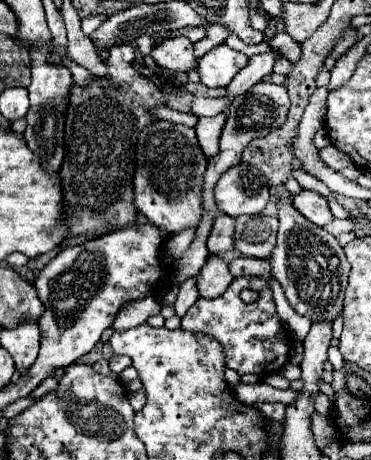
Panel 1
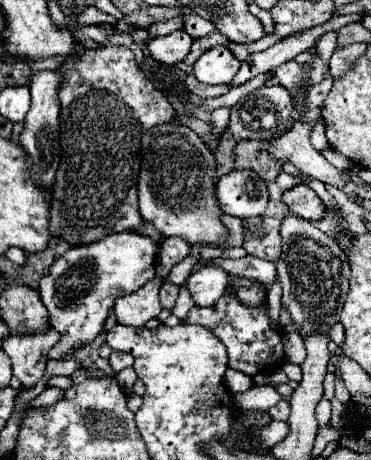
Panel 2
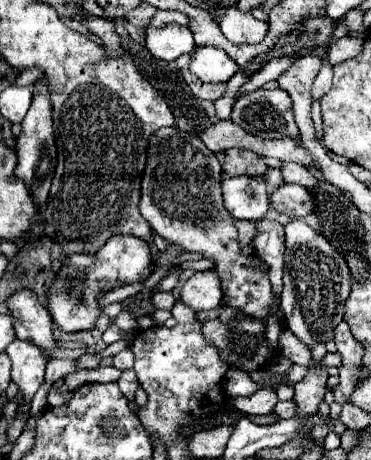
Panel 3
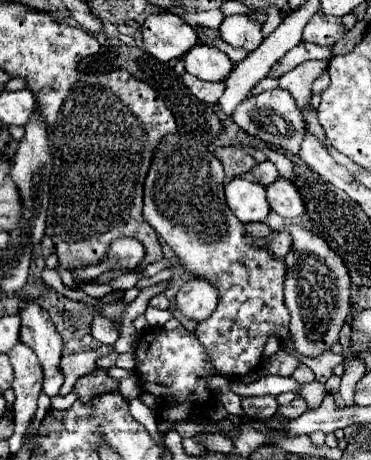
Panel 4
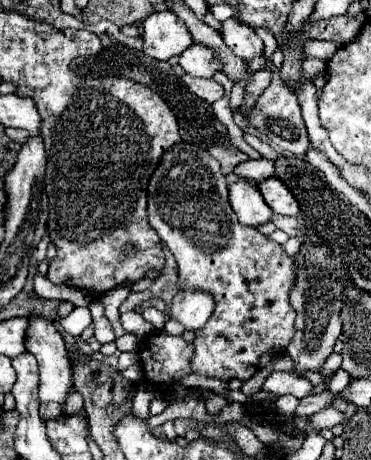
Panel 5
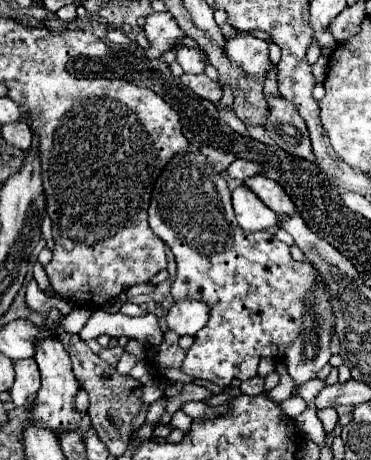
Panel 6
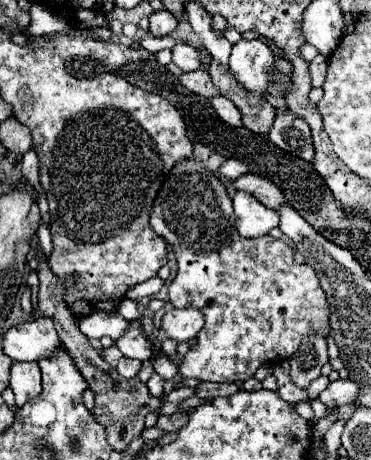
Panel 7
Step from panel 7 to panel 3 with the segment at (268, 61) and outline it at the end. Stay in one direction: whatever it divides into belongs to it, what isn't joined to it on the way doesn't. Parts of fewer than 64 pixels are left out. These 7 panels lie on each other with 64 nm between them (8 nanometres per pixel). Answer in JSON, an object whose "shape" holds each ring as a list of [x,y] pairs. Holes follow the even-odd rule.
{"shape":[[[228,8],[220,22],[220,30],[232,44],[258,44],[268,34],[268,24],[256,20],[252,14]]]}

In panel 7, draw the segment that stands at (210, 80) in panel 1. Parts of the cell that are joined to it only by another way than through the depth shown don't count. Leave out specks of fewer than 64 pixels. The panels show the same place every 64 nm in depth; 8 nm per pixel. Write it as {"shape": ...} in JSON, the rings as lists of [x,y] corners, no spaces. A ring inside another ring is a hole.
{"shape":[[[178,42],[172,48],[172,62],[182,72],[190,72],[190,70],[198,70],[200,68],[200,58],[196,58],[196,50],[190,44],[182,44],[182,42]]]}

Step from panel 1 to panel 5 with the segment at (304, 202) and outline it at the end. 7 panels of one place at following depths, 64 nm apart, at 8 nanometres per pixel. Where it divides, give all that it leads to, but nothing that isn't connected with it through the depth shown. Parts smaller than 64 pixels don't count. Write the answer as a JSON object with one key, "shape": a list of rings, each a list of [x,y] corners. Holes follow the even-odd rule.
{"shape":[[[268,178],[256,184],[262,198],[266,200],[266,204],[276,212],[276,214],[284,214],[284,216],[298,216],[300,208],[296,204],[296,198],[292,196],[292,192],[288,192],[288,188],[284,188],[284,184],[280,184],[280,180],[276,178]]]}

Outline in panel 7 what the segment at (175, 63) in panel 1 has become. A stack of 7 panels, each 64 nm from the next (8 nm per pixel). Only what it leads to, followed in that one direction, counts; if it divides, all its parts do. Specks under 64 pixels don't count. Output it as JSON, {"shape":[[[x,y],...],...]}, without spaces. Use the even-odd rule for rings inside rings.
{"shape":[[[158,10],[158,12],[152,12],[150,14],[150,32],[154,36],[158,36],[158,38],[170,34],[176,26],[178,26],[178,20],[168,10]]]}

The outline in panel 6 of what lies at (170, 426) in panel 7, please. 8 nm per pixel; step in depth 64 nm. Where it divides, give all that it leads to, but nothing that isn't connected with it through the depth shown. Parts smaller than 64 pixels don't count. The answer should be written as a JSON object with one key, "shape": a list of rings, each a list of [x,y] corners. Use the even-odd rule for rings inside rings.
{"shape":[[[178,410],[178,412],[172,416],[172,420],[170,420],[170,426],[172,426],[172,428],[178,428],[178,430],[182,430],[182,432],[186,432],[186,430],[190,428],[190,424],[192,424],[192,418],[190,418],[188,414],[184,414],[182,410]]]}

